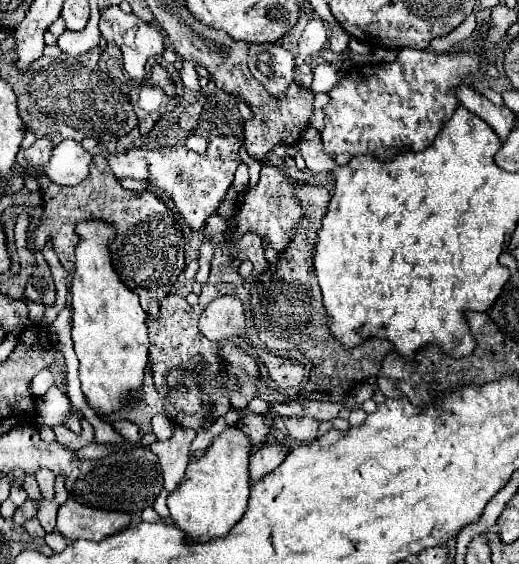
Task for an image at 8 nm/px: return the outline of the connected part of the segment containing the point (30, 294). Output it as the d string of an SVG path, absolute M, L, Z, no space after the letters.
M36 254L36 256L38 256L38 266L36 266L34 274L28 278L26 298L32 302L40 302L44 306L52 306L54 298L56 298L54 280L50 276L50 268L48 268L48 262L44 260L44 256L42 254Z

